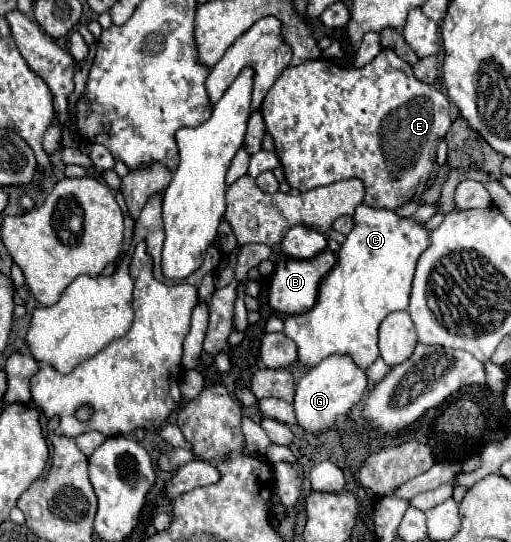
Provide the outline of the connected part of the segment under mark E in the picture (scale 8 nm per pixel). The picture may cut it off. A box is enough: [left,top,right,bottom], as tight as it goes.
[261,49,451,209]

